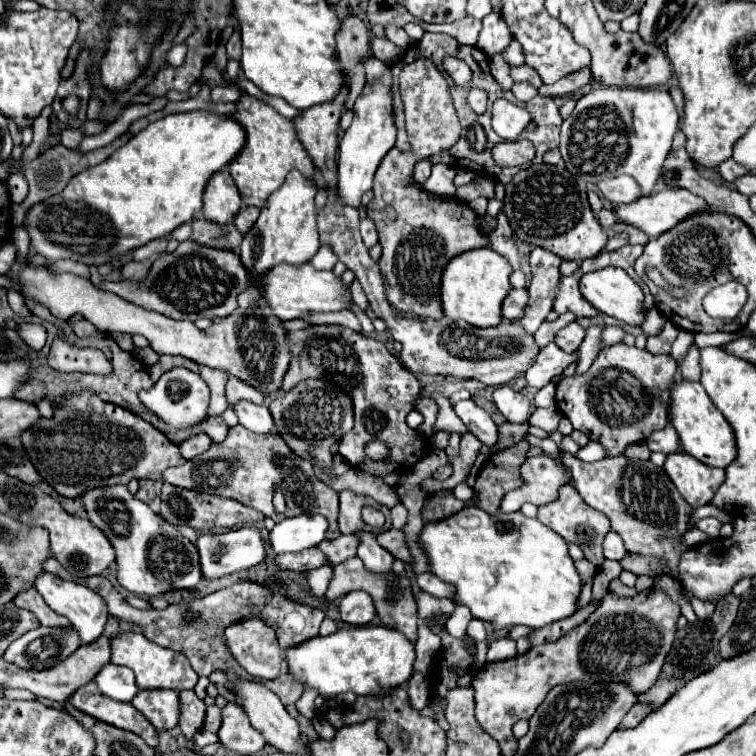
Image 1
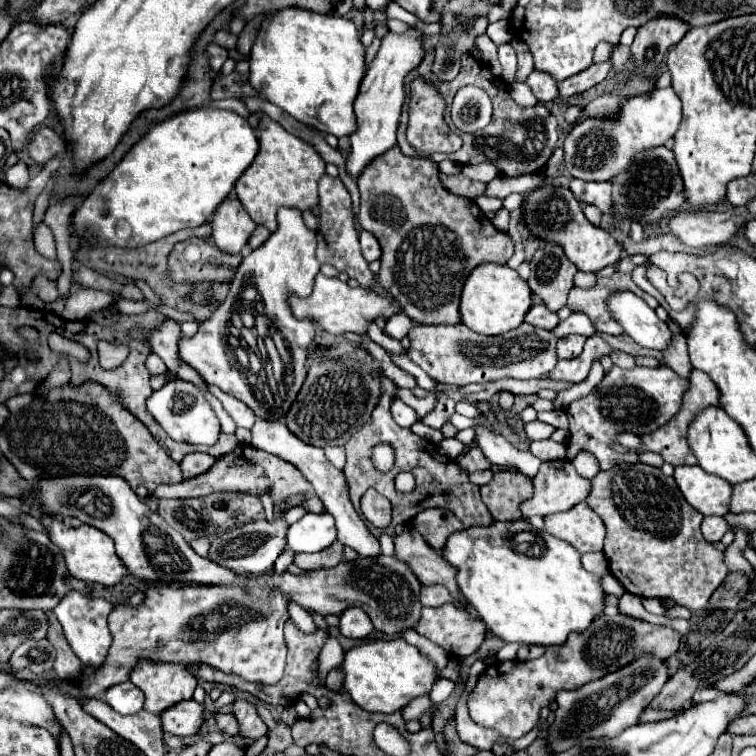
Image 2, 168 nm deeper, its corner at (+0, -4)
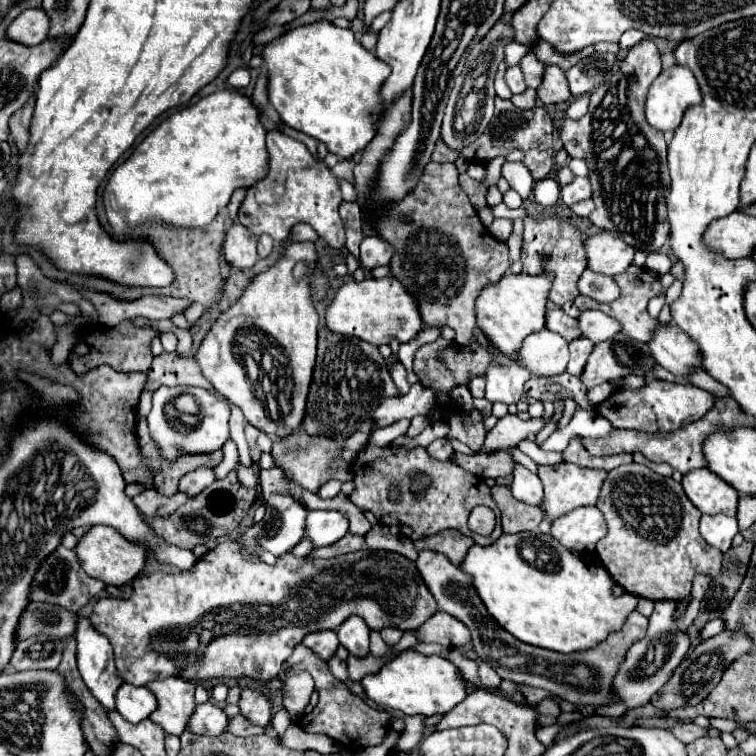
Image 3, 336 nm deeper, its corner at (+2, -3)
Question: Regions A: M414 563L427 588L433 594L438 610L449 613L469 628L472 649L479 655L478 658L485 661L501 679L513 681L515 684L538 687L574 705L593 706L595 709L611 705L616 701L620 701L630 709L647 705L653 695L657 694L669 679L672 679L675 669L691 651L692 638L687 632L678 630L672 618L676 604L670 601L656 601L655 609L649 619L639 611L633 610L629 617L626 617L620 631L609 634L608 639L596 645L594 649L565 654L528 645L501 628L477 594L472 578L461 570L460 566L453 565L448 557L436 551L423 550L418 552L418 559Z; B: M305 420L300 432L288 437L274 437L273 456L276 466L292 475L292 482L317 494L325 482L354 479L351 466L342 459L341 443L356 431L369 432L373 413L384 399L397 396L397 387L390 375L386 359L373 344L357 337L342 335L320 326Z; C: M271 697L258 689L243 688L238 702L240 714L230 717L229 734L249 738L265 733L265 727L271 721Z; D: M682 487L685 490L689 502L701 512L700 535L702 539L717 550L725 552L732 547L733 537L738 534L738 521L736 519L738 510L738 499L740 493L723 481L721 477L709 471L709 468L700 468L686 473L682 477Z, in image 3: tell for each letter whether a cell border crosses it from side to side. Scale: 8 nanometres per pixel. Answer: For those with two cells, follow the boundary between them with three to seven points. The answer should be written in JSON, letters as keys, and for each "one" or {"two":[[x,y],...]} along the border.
{"A":{"two":[[649,619],[645,636],[628,649],[612,678],[612,690],[617,700]]},"B":{"two":[[300,430],[302,429],[316,437],[333,438],[340,443]]},"C":{"two":[[239,714],[243,714],[251,722],[264,728]]},"D":{"two":[[702,514],[721,513],[735,517]]}}

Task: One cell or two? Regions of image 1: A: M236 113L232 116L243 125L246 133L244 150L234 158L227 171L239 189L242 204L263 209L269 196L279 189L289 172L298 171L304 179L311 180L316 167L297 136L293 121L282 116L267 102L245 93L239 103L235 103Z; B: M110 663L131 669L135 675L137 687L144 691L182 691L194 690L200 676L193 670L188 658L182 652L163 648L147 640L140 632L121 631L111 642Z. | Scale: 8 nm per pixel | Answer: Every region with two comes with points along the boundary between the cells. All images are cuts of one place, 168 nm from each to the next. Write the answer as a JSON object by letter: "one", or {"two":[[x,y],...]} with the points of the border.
{"A":"one","B":"one"}

